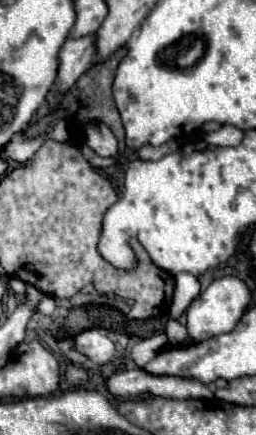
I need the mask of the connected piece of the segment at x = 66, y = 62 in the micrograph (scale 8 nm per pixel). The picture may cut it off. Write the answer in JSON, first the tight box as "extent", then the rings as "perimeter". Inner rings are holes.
{"extent":[56,36,96,96],"perimeter":[[[84,36],[84,38],[68,38],[60,52],[58,52],[58,86],[56,94],[64,96],[76,80],[90,68],[92,60],[96,54],[94,46],[94,36]]]}

